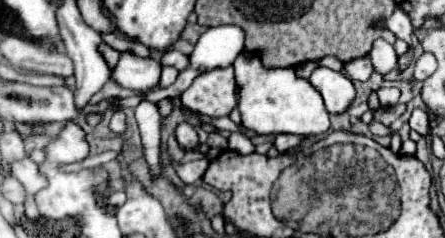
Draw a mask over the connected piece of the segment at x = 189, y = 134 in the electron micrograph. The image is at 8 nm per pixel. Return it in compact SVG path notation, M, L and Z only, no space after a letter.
M189 122L179 124L175 136L177 136L177 142L179 142L183 148L187 148L187 150L193 150L193 148L199 144L197 132L195 132L195 128L193 128Z

